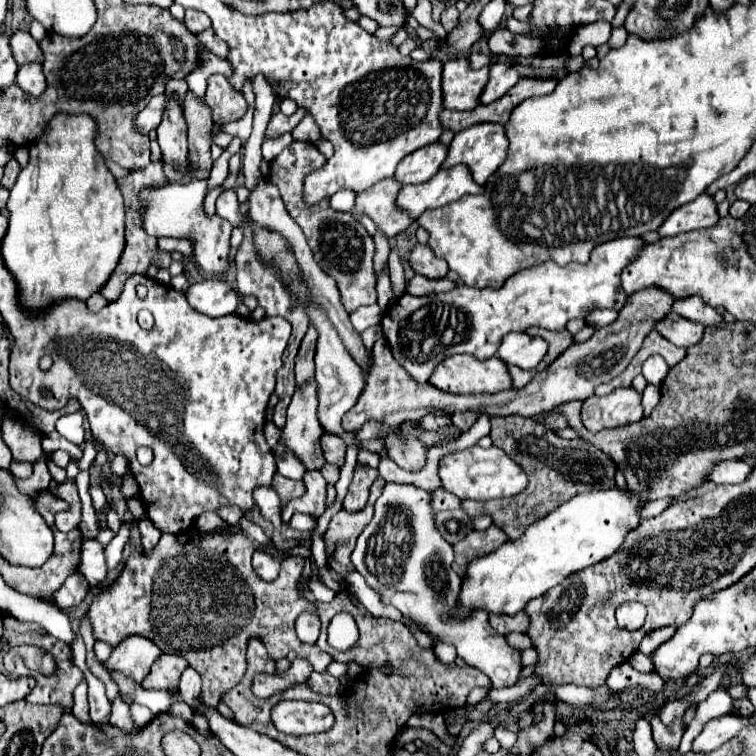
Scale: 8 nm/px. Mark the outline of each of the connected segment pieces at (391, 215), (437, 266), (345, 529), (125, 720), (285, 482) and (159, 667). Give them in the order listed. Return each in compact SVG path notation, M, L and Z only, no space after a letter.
M387 177L375 183L375 187L359 193L355 199L357 213L369 215L387 237L403 233L413 223L403 211L397 211L399 207L395 207L395 195L399 195L399 191L401 187L395 183L395 177Z
M415 245L409 261L411 261L411 267L415 273L425 275L429 279L441 279L449 271L447 261L435 257L435 253L427 245Z
M381 477L371 485L369 501L367 501L365 509L361 509L357 513L347 513L347 511L341 510L329 521L329 529L323 537L327 565L341 577L347 577L351 571L355 571L353 563L351 563L351 551L355 549L357 535L363 531L363 527L367 527L367 523L373 517L373 503L381 495L383 485L385 485L385 481Z
M119 695L113 699L113 711L111 711L111 719L109 719L111 725L127 731L127 733L137 733L141 731L139 725L135 725L129 717L129 705L125 703L125 699Z
M279 473L275 475L271 487L279 493L282 509L287 505L289 499L293 499L293 497L301 497L303 491L307 491L303 480L293 480L284 477L283 475L279 475Z
M163 653L153 663L149 675L143 679L141 686L144 689L167 689L171 685L177 685L185 667L187 667L187 661L183 657Z

